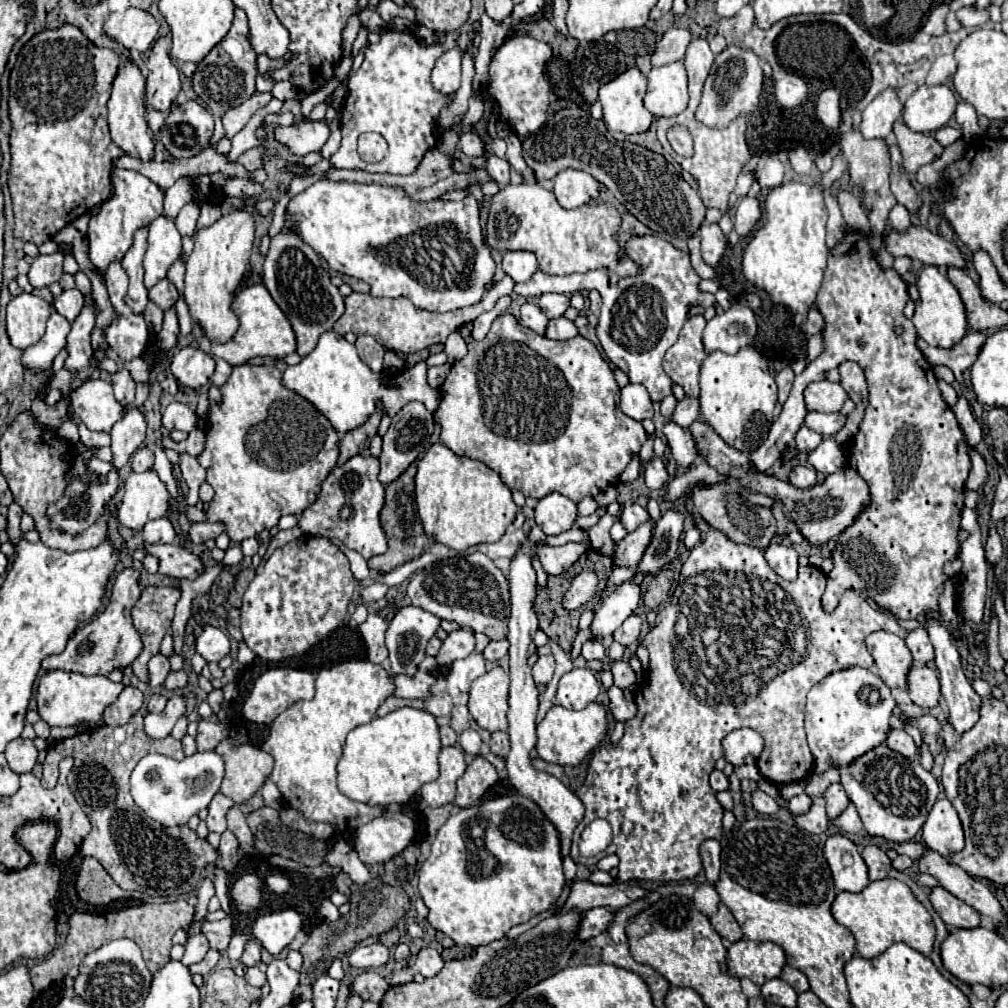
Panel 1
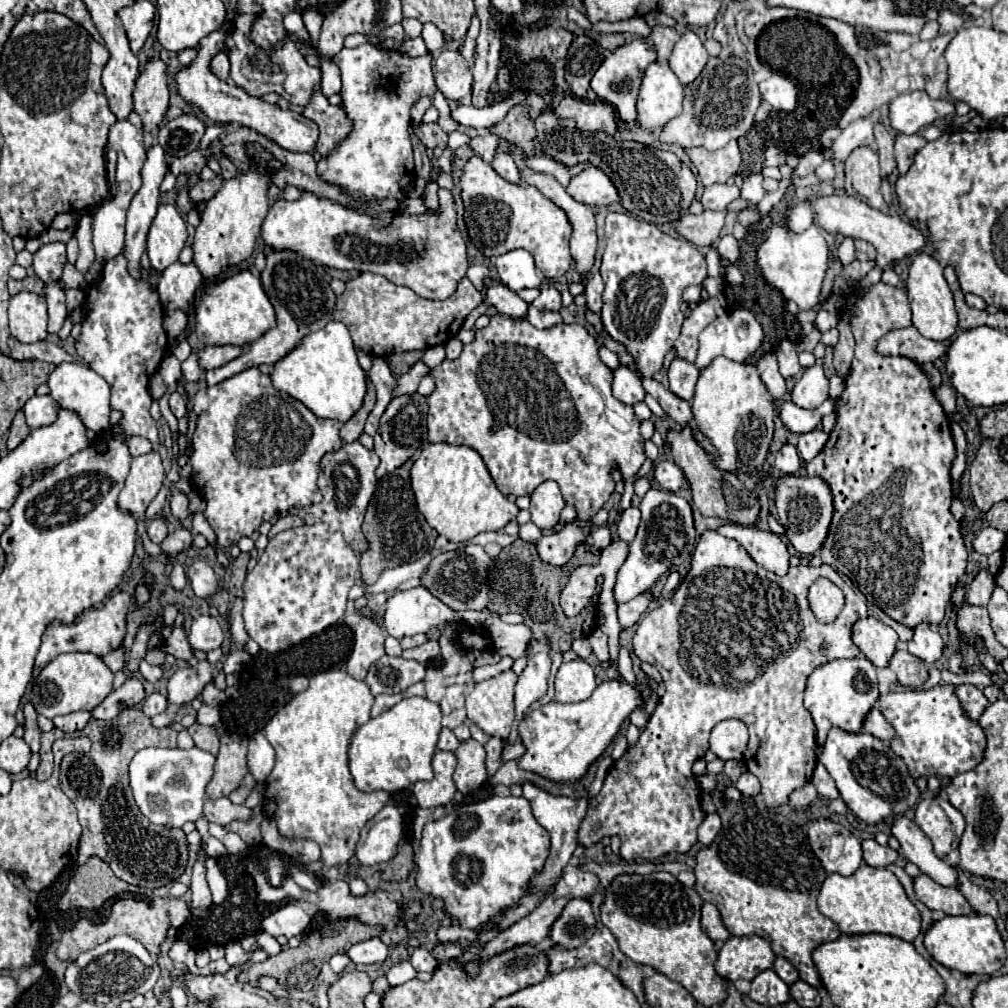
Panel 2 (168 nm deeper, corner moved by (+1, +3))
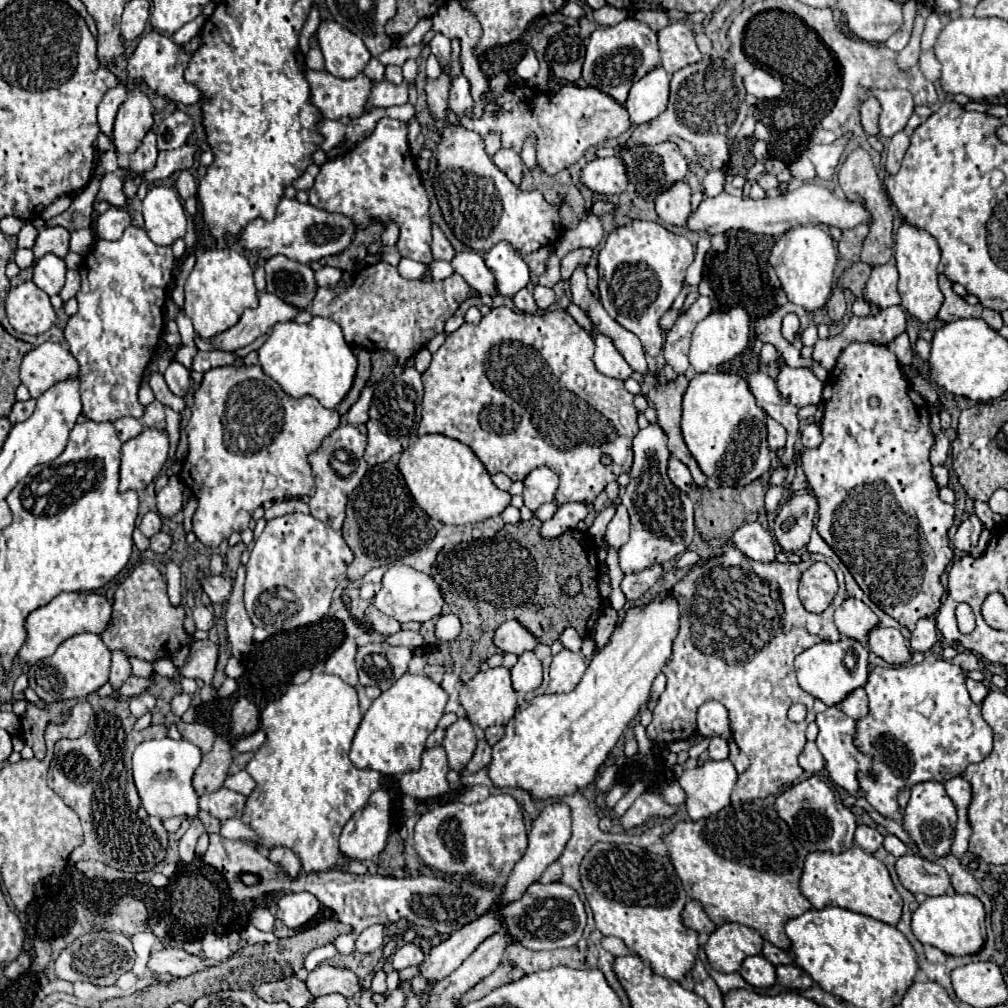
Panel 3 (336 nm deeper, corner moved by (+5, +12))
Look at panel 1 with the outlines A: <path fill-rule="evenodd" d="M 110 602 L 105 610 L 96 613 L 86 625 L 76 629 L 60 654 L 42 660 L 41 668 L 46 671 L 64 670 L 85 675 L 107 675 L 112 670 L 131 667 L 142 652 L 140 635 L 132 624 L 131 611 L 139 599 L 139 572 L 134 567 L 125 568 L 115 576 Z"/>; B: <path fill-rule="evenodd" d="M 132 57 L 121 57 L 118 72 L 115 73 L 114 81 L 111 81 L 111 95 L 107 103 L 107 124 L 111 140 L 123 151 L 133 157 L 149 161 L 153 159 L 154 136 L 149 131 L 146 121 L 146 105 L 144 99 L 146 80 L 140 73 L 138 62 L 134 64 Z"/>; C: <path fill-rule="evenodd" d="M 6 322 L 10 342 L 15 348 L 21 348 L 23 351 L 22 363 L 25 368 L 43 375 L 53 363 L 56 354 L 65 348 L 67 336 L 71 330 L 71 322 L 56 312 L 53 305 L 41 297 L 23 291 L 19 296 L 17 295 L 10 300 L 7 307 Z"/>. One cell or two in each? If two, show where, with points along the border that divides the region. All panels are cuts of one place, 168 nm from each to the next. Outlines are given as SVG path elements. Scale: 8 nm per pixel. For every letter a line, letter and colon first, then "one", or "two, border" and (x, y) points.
A: one
B: one
C: two, border (53, 309), (46, 320), (44, 333), (37, 341), (23, 351)

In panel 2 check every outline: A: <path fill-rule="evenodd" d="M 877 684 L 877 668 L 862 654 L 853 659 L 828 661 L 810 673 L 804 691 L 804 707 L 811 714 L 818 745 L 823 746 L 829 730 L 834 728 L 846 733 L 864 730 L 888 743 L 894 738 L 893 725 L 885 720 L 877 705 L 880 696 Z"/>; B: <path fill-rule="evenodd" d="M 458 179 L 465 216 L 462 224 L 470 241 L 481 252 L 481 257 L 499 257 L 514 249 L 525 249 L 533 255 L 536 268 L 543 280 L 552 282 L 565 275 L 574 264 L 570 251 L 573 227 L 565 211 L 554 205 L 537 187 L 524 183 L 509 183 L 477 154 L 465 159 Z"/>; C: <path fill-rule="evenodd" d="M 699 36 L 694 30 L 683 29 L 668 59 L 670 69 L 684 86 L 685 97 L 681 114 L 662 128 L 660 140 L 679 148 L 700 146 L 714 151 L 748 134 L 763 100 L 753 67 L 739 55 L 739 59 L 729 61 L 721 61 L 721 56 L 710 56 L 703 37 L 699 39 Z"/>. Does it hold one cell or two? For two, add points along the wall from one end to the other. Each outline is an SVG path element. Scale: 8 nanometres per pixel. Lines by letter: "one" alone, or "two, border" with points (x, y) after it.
A: two, border (876, 704), (865, 715), (862, 722), (863, 729)
B: one
C: two, border (710, 56), (698, 75), (684, 86)

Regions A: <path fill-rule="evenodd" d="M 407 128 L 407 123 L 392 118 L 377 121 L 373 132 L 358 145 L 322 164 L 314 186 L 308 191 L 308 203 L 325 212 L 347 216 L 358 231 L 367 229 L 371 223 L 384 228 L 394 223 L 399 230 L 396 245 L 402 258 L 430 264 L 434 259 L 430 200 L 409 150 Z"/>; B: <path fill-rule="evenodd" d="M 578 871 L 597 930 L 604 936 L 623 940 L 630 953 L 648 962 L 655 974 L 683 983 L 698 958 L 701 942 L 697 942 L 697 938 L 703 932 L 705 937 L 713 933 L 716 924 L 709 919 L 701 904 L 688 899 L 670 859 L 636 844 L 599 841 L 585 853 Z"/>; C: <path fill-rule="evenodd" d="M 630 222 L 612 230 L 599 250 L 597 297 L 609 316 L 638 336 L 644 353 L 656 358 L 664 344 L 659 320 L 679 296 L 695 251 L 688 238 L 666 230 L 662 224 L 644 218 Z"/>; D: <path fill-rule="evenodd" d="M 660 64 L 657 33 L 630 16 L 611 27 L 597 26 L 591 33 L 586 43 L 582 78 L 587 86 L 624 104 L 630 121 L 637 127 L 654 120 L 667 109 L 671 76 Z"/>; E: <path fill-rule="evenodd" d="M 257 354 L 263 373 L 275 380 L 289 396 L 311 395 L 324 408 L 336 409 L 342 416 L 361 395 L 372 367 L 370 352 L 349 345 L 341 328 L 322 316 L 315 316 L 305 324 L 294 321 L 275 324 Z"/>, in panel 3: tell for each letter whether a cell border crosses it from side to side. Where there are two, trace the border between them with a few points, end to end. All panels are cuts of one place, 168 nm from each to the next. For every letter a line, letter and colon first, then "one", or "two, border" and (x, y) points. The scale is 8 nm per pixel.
A: one
B: two, border (688, 899), (680, 911), (680, 918), (685, 925), (694, 929), (699, 935)
C: one
D: two, border (659, 65), (643, 75), (628, 90), (624, 101), (625, 104)
E: two, border (352, 347), (352, 354), (357, 360), (355, 375), (350, 388), (336, 408)

